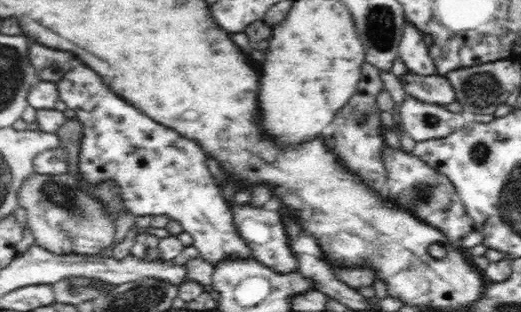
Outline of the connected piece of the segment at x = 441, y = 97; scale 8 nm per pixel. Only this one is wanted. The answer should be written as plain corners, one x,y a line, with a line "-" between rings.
407,73
400,81
407,97
435,105
449,105
456,100
456,94
445,75
417,75

